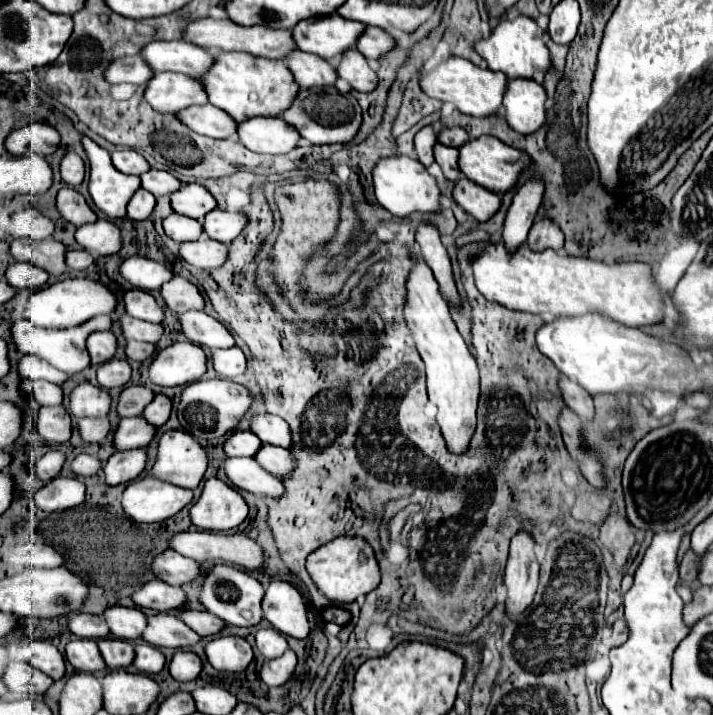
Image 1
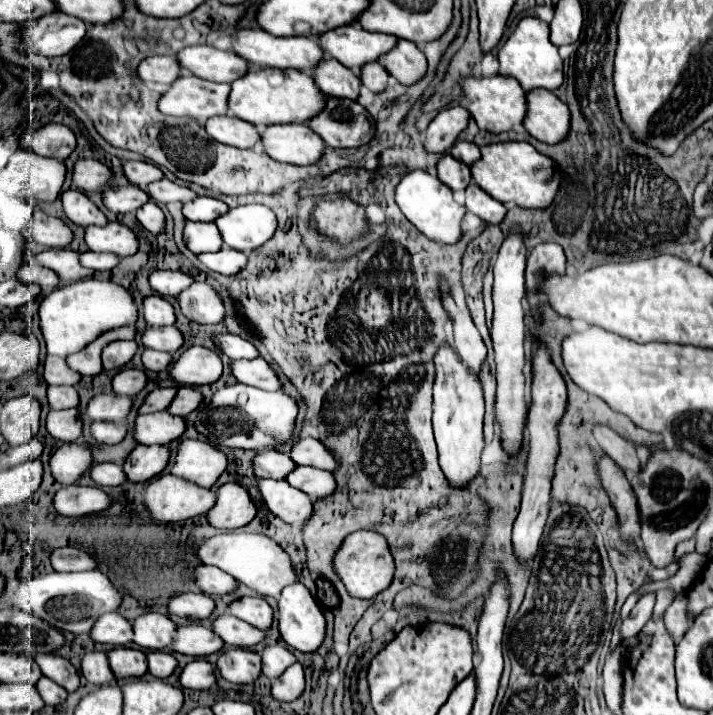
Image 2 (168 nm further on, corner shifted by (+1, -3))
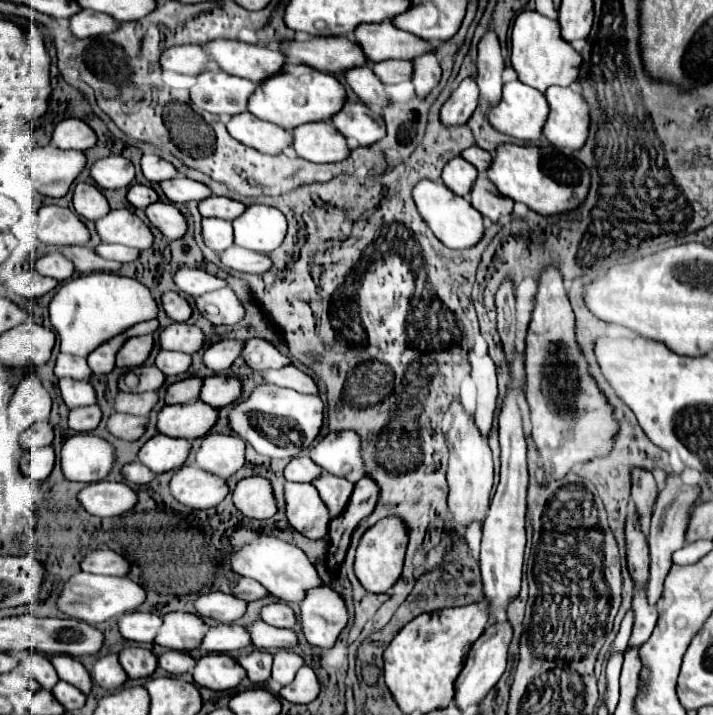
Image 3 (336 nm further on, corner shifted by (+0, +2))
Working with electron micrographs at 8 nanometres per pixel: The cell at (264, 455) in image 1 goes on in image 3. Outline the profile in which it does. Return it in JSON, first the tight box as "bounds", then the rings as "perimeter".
{"bounds":[312,472,354,518],"perimeter":[[[322,472],[316,480],[312,480],[312,484],[320,492],[320,498],[326,504],[332,518],[344,510],[350,494],[354,490],[354,484],[350,484],[348,480],[344,480],[340,476],[330,476],[328,472]]]}

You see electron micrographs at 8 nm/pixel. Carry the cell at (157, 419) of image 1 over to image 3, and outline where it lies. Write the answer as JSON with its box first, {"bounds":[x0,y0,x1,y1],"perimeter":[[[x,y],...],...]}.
{"bounds":[198,376,240,408],"perimeter":[[[226,376],[204,378],[198,398],[212,408],[228,406],[240,398],[240,382],[236,378],[226,378]]]}

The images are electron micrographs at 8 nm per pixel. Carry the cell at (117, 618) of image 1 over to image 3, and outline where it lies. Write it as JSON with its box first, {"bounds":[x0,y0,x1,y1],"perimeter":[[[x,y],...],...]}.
{"bounds":[154,612,206,650],"perimeter":[[[170,612],[162,616],[160,632],[156,634],[154,644],[160,644],[170,650],[194,650],[198,648],[204,636],[206,624],[196,614]]]}

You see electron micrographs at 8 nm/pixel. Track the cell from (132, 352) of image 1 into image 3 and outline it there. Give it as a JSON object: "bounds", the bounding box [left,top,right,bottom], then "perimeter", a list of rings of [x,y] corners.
{"bounds":[156,350,192,374],"perimeter":[[[160,350],[156,356],[156,366],[164,372],[164,374],[184,374],[190,366],[192,358],[184,352],[168,352],[168,350]]]}

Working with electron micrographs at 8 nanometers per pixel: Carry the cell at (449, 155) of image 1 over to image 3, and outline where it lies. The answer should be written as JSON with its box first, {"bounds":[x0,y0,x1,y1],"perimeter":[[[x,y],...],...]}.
{"bounds":[442,158,478,198],"perimeter":[[[452,158],[444,170],[442,170],[442,182],[458,196],[468,198],[472,182],[476,180],[478,172],[476,168],[472,168],[472,164],[468,164],[464,158]]]}

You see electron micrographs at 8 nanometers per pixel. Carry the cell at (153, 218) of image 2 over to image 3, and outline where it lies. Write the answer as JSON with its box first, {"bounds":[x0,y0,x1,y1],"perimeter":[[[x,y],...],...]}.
{"bounds":[146,202,186,240],"perimeter":[[[154,202],[154,204],[150,204],[146,208],[146,216],[168,240],[182,238],[184,232],[186,232],[184,216],[170,202]]]}

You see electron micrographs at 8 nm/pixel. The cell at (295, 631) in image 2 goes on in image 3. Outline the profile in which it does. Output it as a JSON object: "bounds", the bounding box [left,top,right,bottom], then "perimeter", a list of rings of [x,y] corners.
{"bounds":[300,586,348,648],"perimeter":[[[326,586],[310,588],[300,602],[300,624],[308,644],[332,648],[348,622],[348,610],[338,592]]]}

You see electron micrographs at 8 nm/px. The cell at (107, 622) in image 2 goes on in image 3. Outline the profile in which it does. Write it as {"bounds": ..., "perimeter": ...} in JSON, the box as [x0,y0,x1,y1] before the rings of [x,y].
{"bounds":[114,612,162,642],"perimeter":[[[126,612],[114,618],[118,632],[122,634],[122,638],[126,640],[134,640],[134,642],[152,642],[162,620],[154,614],[146,614],[146,612]]]}

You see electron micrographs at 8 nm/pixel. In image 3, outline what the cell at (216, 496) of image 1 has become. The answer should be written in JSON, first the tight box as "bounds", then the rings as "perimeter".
{"bounds":[232,478,276,518],"perimeter":[[[244,478],[232,492],[232,502],[246,518],[270,518],[276,514],[272,486],[266,478]]]}

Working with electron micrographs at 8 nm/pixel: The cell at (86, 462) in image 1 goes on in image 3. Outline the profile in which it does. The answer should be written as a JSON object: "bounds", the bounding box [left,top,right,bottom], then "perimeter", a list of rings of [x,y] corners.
{"bounds":[120,462,154,486],"perimeter":[[[132,462],[132,464],[122,466],[120,474],[122,474],[122,478],[124,478],[128,484],[136,484],[136,486],[148,484],[148,482],[154,478],[154,474],[152,474],[146,466],[142,466],[140,462]]]}

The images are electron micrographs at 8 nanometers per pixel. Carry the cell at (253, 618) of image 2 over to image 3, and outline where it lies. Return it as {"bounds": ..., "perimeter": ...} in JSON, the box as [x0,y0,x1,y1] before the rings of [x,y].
{"bounds":[260,602,296,628],"perimeter":[[[276,602],[276,604],[268,604],[260,610],[260,618],[266,622],[266,624],[272,624],[272,626],[278,626],[278,628],[290,628],[296,618],[294,618],[294,612],[288,604],[284,602]]]}

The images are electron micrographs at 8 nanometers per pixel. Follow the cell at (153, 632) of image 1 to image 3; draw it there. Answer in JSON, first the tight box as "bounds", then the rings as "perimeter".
{"bounds":[200,622,252,652],"perimeter":[[[220,622],[216,626],[208,626],[208,632],[200,642],[200,650],[206,650],[206,652],[234,652],[248,646],[252,646],[250,636],[236,622],[230,622],[230,624]]]}

